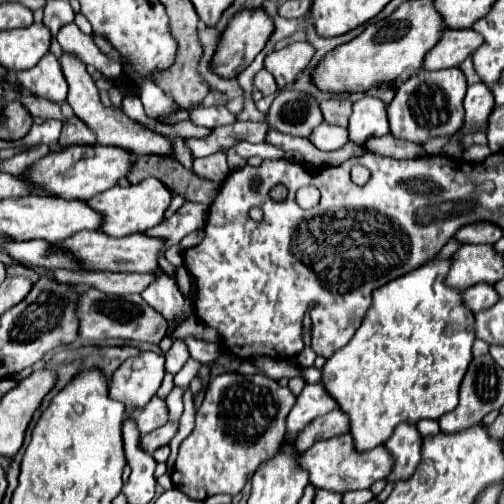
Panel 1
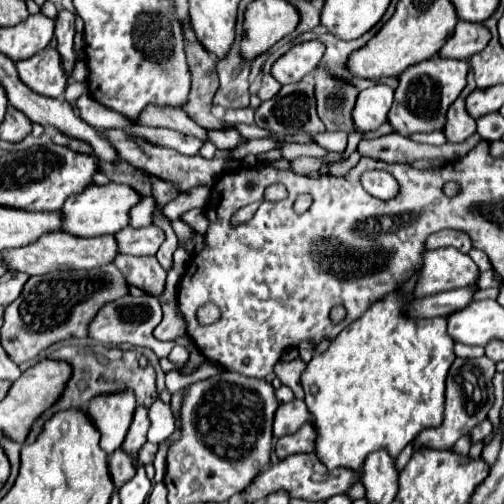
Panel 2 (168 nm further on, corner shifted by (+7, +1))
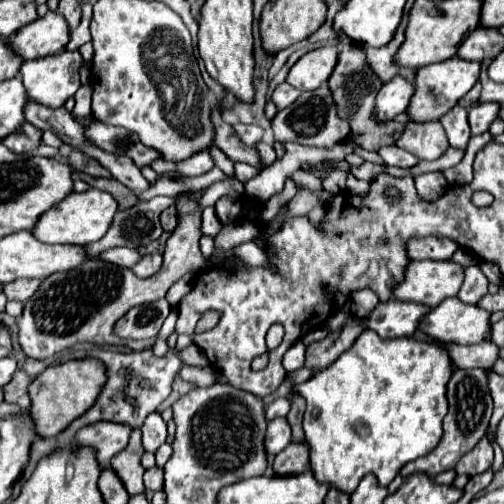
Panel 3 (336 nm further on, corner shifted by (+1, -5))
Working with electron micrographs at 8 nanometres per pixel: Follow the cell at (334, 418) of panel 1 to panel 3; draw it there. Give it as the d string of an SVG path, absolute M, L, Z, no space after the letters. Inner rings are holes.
M289 444L273 460L273 472L275 472L275 476L303 474L307 466L309 466L307 444Z

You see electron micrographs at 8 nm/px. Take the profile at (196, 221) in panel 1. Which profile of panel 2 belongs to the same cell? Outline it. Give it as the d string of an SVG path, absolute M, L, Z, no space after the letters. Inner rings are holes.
M145 226L145 228L123 228L121 232L115 234L117 244L121 254L131 254L131 256L155 256L159 246L165 240L165 234L155 228L155 226ZM159 232L159 236L151 234Z

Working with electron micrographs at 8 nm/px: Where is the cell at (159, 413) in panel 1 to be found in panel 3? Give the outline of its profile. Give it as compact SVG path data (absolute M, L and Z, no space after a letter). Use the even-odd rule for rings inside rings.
M133 430L131 432L131 442L127 444L125 450L121 450L119 454L115 454L115 458L111 458L109 466L111 470L115 470L115 474L119 474L119 480L123 482L123 486L127 486L127 494L135 496L141 494L143 488L143 466L139 464L143 454L143 446L141 446L141 430Z

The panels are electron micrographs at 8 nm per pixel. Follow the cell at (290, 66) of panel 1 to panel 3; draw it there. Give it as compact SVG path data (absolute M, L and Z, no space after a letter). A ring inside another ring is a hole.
M321 46L317 50L307 52L293 64L287 82L299 90L319 88L323 82L329 80L329 74L333 74L337 56L339 50L335 46Z

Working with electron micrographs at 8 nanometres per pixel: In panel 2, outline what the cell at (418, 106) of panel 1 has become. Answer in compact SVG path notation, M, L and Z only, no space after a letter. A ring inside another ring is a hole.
M429 58L415 66L409 66L399 76L399 86L395 90L395 100L389 110L389 124L401 136L411 136L415 132L431 132L445 128L447 108L455 102L455 98L465 88L469 64L465 60L443 60L443 58Z

